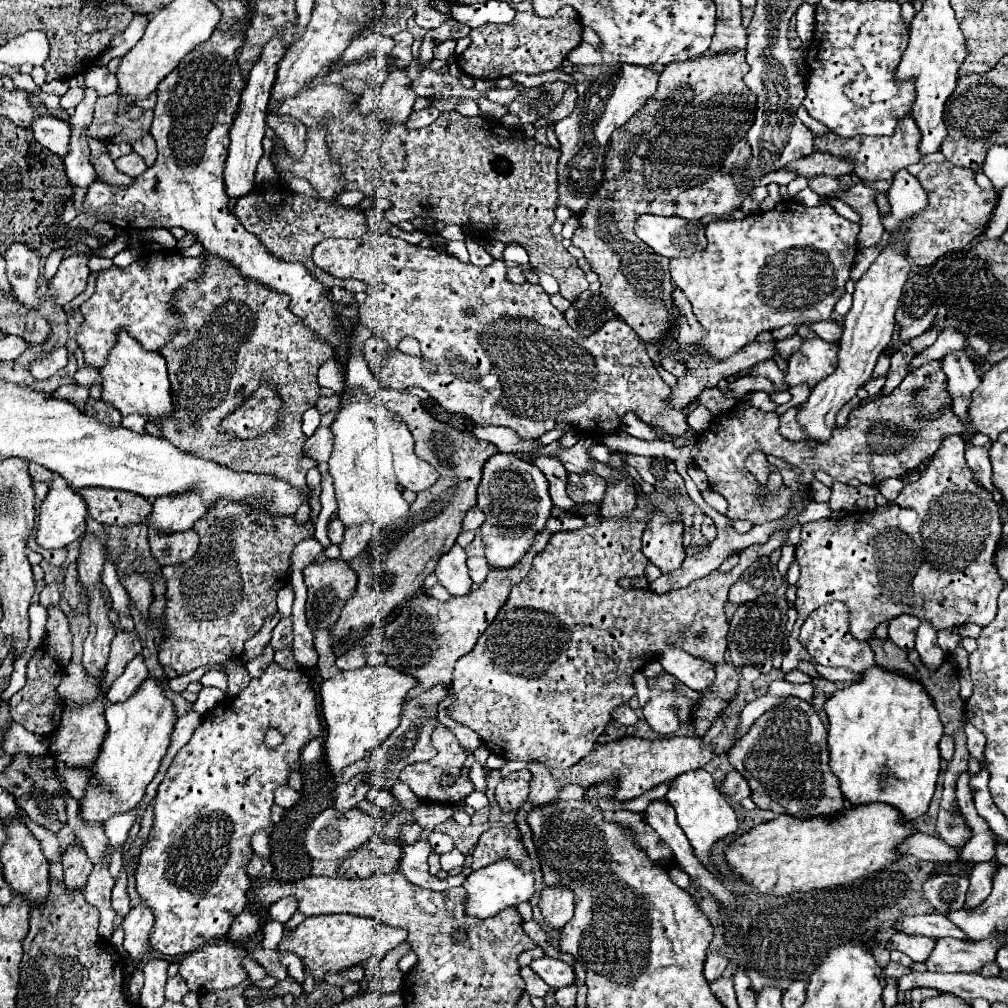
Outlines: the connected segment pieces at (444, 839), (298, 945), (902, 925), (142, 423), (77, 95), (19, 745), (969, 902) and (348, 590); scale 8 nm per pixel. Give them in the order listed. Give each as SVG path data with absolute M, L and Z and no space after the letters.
M432 832L432 834L430 834L430 846L432 846L432 850L434 850L436 854L444 854L444 852L448 852L450 848L454 848L450 836L440 834L440 832Z
M328 914L328 916L310 916L294 930L284 930L284 936L278 944L280 952L296 954L304 968L314 976L316 984L324 982L324 974L342 972L368 958L382 960L388 950L396 948L406 940L406 930L384 926L374 918L362 918L352 914Z
M932 912L932 914L922 914L922 916L902 916L902 920L896 924L896 930L906 932L906 934L922 934L930 938L944 938L952 936L958 940L966 940L968 936L952 924L944 914Z
M136 414L126 416L126 418L122 420L122 426L124 426L124 428L128 428L128 430L132 430L132 432L138 432L138 434L146 432L146 424L148 424L148 420L146 420L144 416L136 416Z
M70 88L70 90L62 96L60 104L62 104L62 108L64 108L66 112L72 112L72 110L82 102L82 98L84 98L84 88Z
M10 722L6 732L3 735L2 749L8 754L20 754L20 752L28 752L28 754L48 754L48 746L44 744L44 740L32 732L26 732L18 722Z
M980 862L974 866L972 874L970 874L970 888L966 894L966 902L964 902L964 910L976 908L978 904L982 904L990 890L992 890L992 874L994 874L996 862Z
M326 560L324 564L310 564L304 568L304 582L308 586L306 618L312 630L330 630L342 612L342 606L356 592L356 572L344 560Z

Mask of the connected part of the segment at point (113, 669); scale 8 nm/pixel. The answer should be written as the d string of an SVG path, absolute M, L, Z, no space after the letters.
M122 632L122 634L116 634L114 636L110 658L108 658L108 666L106 666L106 674L104 674L104 688L106 690L124 672L126 664L134 656L138 656L140 652L142 652L142 644L140 644L140 638L136 634Z

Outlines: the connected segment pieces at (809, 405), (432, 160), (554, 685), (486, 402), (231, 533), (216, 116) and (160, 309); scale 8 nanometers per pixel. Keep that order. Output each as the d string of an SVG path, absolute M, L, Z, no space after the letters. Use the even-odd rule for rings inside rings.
M896 242L884 248L884 252L876 258L876 262L868 268L868 272L856 282L856 290L852 294L854 302L850 312L846 314L844 332L840 336L838 368L816 388L812 388L810 398L804 402L804 408L798 412L798 422L802 424L808 438L826 440L832 434L838 410L852 396L856 396L856 390L872 376L876 358L890 344L892 330L894 330L894 312L898 308L902 286L910 272L910 262L904 254L904 248L906 248L904 242Z
M316 84L316 86L308 86L306 90L302 90L298 96L290 98L290 100L282 100L282 104L274 110L274 114L290 114L294 118L298 118L308 130L312 128L320 128L320 124L326 124L326 132L328 132L328 148L330 148L330 158L334 162L340 164L342 168L342 180L344 180L344 190L358 190L362 192L364 196L374 196L374 198L388 198L390 200L390 208L384 212L384 218L398 226L400 222L404 220L414 220L416 216L420 218L432 218L432 220L438 220L438 222L444 222L444 224L456 224L456 226L462 226L468 234L476 236L476 238L490 238L490 240L498 240L498 242L512 242L512 238L516 238L524 250L528 252L530 256L530 264L536 268L536 270L544 270L548 274L552 274L558 284L560 284L560 294L574 304L574 300L578 300L578 296L588 290L588 282L586 282L586 274L584 270L578 266L576 258L570 256L570 252L562 246L562 242L558 242L550 230L550 226L554 224L556 216L554 216L554 206L556 206L556 200L558 200L558 172L556 172L556 166L558 166L558 158L560 158L560 150L556 148L550 148L550 146L544 146L544 144L538 144L534 138L526 138L522 134L522 130L516 130L516 128L504 128L502 124L496 124L496 122L488 122L488 118L482 118L482 116L476 116L476 118L466 118L454 110L450 112L442 112L430 126L424 126L424 128L418 128L418 130L408 130L404 122L386 122L386 120L380 120L378 112L372 112L370 116L362 116L358 112L358 96L352 94L350 90L346 92L346 88L342 86L332 86L332 84ZM496 160L506 160L510 164L508 170L496 170Z
M656 488L652 494L638 492L636 504L634 514L630 516L605 518L598 514L596 524L588 524L572 532L552 534L546 548L534 558L528 576L512 588L508 602L478 638L476 646L456 662L452 676L452 692L456 700L446 710L450 718L474 730L496 756L504 760L540 762L548 768L574 766L586 754L590 754L596 738L612 720L612 710L636 694L632 684L634 672L642 670L646 662L656 660L668 644L674 644L674 648L680 648L692 656L714 660L716 680L728 680L714 682L712 688L702 692L702 702L692 708L692 726L696 736L704 736L722 710L734 700L740 674L724 660L728 634L724 602L730 586L742 576L742 572L754 564L758 556L768 556L780 548L786 532L776 532L766 544L742 552L738 566L734 566L728 574L714 570L706 578L694 580L686 588L672 590L668 594L636 588L626 590L618 584L618 580L622 576L642 576L648 564L648 558L642 554L640 538L646 524L652 520L652 512L662 512L676 522L682 520L676 500L666 494L664 488ZM696 630L706 630L706 636L698 638Z
M366 232L362 238L356 238L356 240L346 240L346 238L328 238L324 240L322 244L318 244L314 248L314 264L320 266L322 270L326 270L328 274L336 276L336 278L356 278L356 280L362 280L368 284L368 298L362 306L358 306L358 312L360 312L360 322L364 322L366 326L372 328L374 334L380 334L390 346L392 346L392 352L386 360L386 364L378 370L378 378L388 386L388 388L394 388L394 390L406 390L410 386L420 386L424 388L430 398L434 398L442 408L446 408L448 412L458 412L458 414L464 414L466 418L470 418L474 424L482 424L482 426L506 426L506 428L512 428L518 436L522 436L524 440L538 440L544 432L552 430L556 424L572 424L574 428L580 428L584 434L600 434L600 432L612 432L616 430L620 424L622 424L622 416L626 412L634 412L638 418L642 418L646 424L658 424L666 430L666 434L670 436L684 436L690 426L686 422L686 416L684 416L684 410L682 408L668 408L666 404L666 392L670 390L668 384L664 384L664 380L660 378L660 374L656 372L656 366L654 362L650 360L648 352L646 352L646 346L644 342L640 340L640 336L620 318L612 318L608 320L598 332L582 338L578 336L568 324L566 324L566 318L560 310L556 310L552 304L550 304L550 298L548 294L538 286L538 284L512 284L506 280L506 264L504 262L492 262L490 266L486 268L478 268L478 266L472 266L472 264L462 264L458 258L446 254L446 252L440 252L440 250L434 250L434 248L416 248L414 244L408 244L400 238L392 238L392 236L384 236L384 234L374 234L374 232ZM470 308L474 310L472 314L466 314L464 310ZM402 338L414 338L420 342L420 350L422 354L420 356L410 356L410 354L404 354L398 350L398 342ZM422 360L432 360L436 366L438 366L438 372L436 374L426 374L422 370Z
M218 500L196 524L194 532L200 536L200 546L192 560L182 564L164 566L166 578L166 626L170 638L160 644L160 664L174 668L178 674L188 674L206 664L222 664L236 660L244 642L250 640L264 624L266 616L276 612L276 594L288 584L290 554L294 546L314 534L314 522L296 524L294 516L270 516L262 506L250 506L236 500Z
M246 22L234 26L230 32L214 30L212 36L198 44L158 86L158 102L154 108L154 122L150 134L158 144L158 160L130 188L114 188L96 180L90 184L84 212L94 210L100 222L108 222L122 230L144 228L172 228L180 226L194 234L204 250L234 266L244 278L264 284L266 288L288 294L290 310L316 336L332 346L340 370L344 370L350 350L352 332L340 330L340 314L334 308L330 290L304 264L278 260L250 234L236 216L228 210L228 196L224 190L224 162L228 156L228 130L234 120L244 78L236 62L236 50L242 46L242 32Z
M156 250L146 252L136 262L126 268L112 266L102 270L96 280L96 292L88 302L80 306L84 322L76 334L78 346L84 350L84 362L90 368L104 368L110 350L118 342L118 332L126 330L134 340L142 344L148 352L160 352L164 344L168 344L178 326L182 322L180 314L174 312L172 300L174 292L190 280L198 280L202 276L202 256L186 258L178 250Z

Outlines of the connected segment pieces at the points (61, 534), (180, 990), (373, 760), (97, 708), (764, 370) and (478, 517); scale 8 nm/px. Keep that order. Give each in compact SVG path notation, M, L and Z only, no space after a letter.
M54 476L50 492L40 506L40 520L36 530L36 542L42 548L66 548L70 542L78 540L86 532L86 502L82 496L70 488L68 480Z
M170 976L168 984L166 984L166 998L172 1002L182 1002L184 994L188 992L186 982L180 976Z
M434 686L432 690L426 690L424 694L410 698L404 702L404 710L402 710L402 722L400 726L384 740L384 744L378 744L378 748L372 752L370 756L370 770L356 774L350 782L340 784L336 788L336 800L334 800L334 808L338 810L350 810L356 808L356 804L360 800L366 798L366 794L374 788L380 790L390 790L394 786L394 782L398 780L398 774L402 772L404 766L408 764L416 764L416 762L426 762L430 758L436 756L436 748L432 746L430 734L434 732L434 724L436 724L436 712L440 702L450 694L448 686Z
M104 694L98 696L98 700L94 704L70 704L68 710L62 714L62 724L56 732L56 742L50 744L50 752L62 760L64 764L70 766L80 766L90 770L98 752L100 752L100 744L104 740L106 734L106 720L104 720L104 710L106 710L106 698Z
M764 360L756 366L752 366L752 370L754 370L754 374L764 374L776 388L786 388L788 390L788 384L784 382L784 374L778 370L774 360Z
M474 506L470 512L466 512L462 520L462 530L478 530L482 524L484 524L484 512Z

